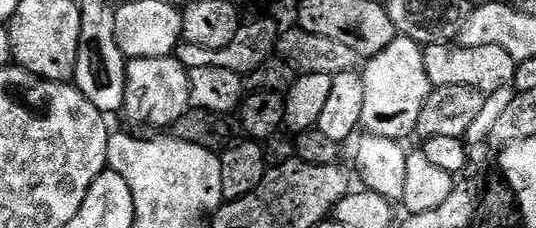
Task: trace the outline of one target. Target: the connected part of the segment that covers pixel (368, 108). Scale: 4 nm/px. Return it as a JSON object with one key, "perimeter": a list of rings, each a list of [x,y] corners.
{"perimeter":[[[404,34],[397,35],[386,50],[363,65],[363,108],[361,129],[373,138],[403,141],[417,133],[420,112],[434,87],[426,70],[424,48],[416,40]]]}

